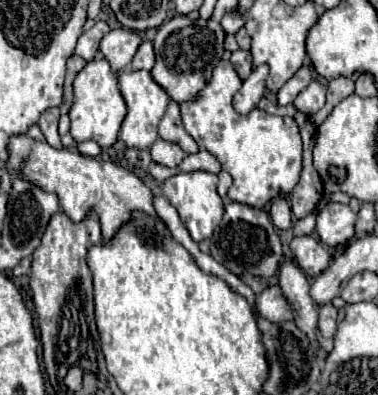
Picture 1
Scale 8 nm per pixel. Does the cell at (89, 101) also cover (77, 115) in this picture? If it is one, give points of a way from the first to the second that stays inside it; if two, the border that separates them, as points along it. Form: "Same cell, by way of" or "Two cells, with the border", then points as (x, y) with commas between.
Same cell, by way of (80, 106)

